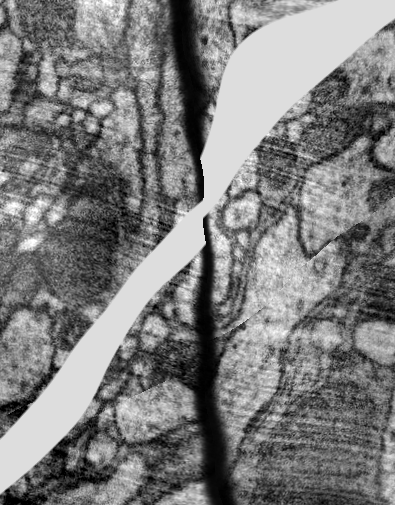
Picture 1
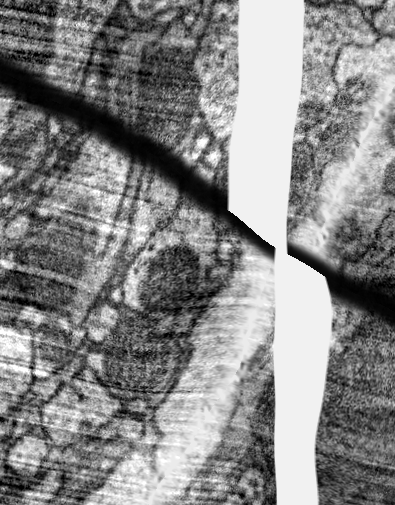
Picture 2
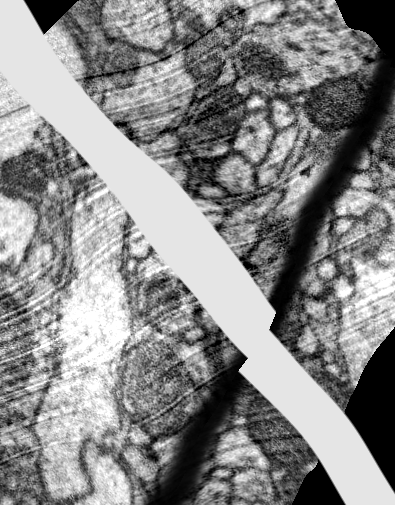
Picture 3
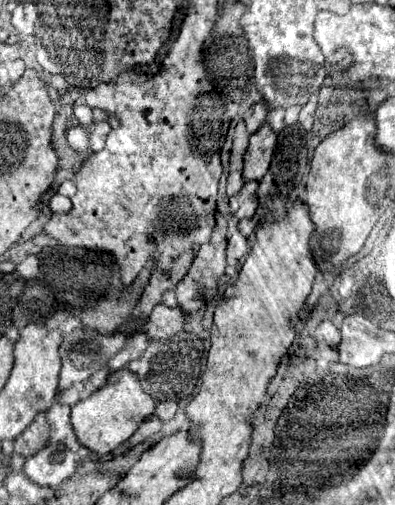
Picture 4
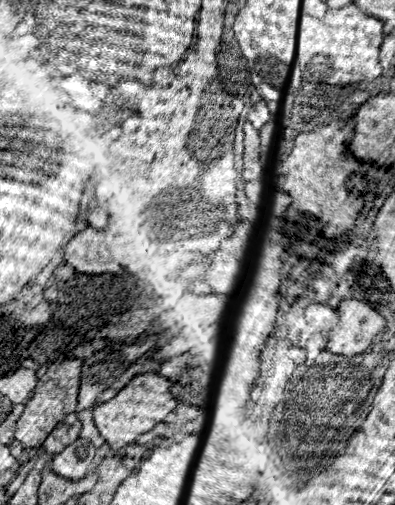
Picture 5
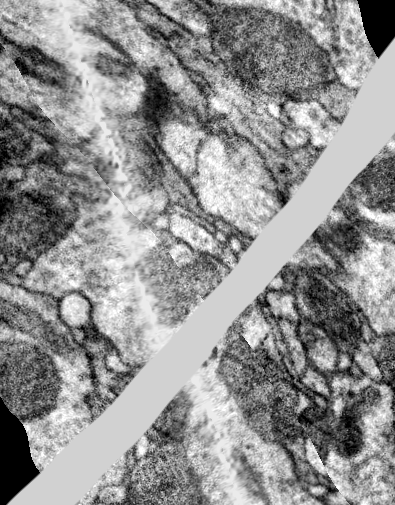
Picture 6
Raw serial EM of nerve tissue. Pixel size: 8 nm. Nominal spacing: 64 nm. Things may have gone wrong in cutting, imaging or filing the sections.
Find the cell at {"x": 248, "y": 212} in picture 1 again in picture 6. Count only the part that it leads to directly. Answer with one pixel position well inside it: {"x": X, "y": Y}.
{"x": 281, "y": 303}

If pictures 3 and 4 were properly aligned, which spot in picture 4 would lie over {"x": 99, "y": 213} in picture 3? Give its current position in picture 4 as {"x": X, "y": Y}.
{"x": 286, "y": 259}

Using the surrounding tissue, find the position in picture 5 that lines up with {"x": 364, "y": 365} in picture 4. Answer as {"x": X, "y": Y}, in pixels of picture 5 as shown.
{"x": 357, "y": 352}

